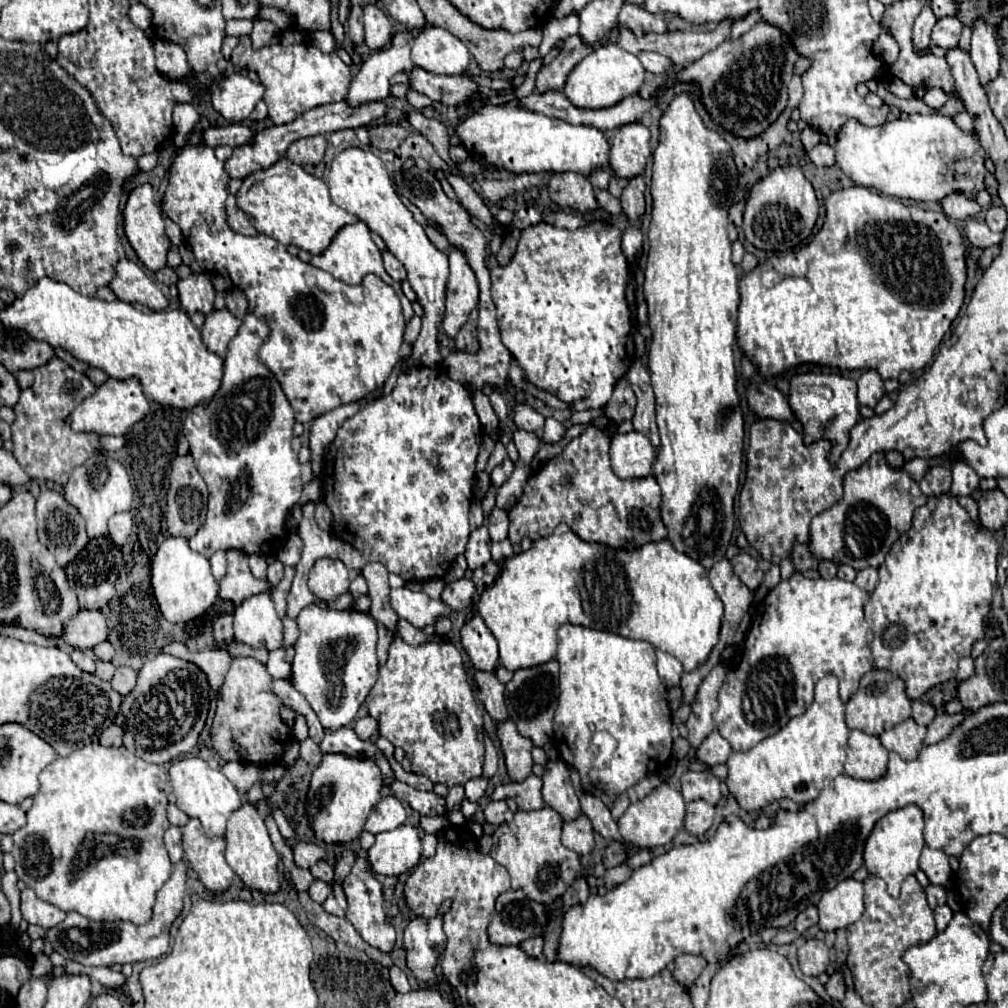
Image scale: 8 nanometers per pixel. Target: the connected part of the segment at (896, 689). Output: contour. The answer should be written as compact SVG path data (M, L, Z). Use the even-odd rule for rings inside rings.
M872 669L860 679L858 691L846 703L846 723L848 729L860 729L870 735L882 735L882 731L892 729L894 725L906 721L910 717L912 701L906 695L904 681L884 669Z

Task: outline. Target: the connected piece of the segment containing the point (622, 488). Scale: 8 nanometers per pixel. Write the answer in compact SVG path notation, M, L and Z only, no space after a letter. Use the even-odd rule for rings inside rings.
M586 427L582 435L574 437L560 455L544 463L530 479L528 485L524 487L522 499L508 511L510 517L510 535L508 539L512 543L520 543L524 537L530 537L532 541L550 535L560 523L566 523L582 541L586 543L604 543L612 549L626 549L634 551L646 543L652 541L662 541L666 539L666 527L660 519L660 485L656 479L642 477L642 479L626 479L622 481L620 477L614 475L610 467L610 437L598 429L598 427Z

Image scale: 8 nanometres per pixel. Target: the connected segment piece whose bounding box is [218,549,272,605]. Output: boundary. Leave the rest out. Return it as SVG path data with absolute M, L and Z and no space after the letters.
M238 549L228 551L228 571L218 581L218 595L220 599L232 601L234 605L242 603L242 599L248 599L250 595L256 595L258 591L272 589L268 581L260 581L250 573L248 567L248 555Z

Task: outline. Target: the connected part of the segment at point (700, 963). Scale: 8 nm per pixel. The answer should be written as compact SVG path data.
M680 955L676 959L676 969L674 969L674 979L682 983L684 987L690 987L694 979L704 971L704 959L698 955Z

